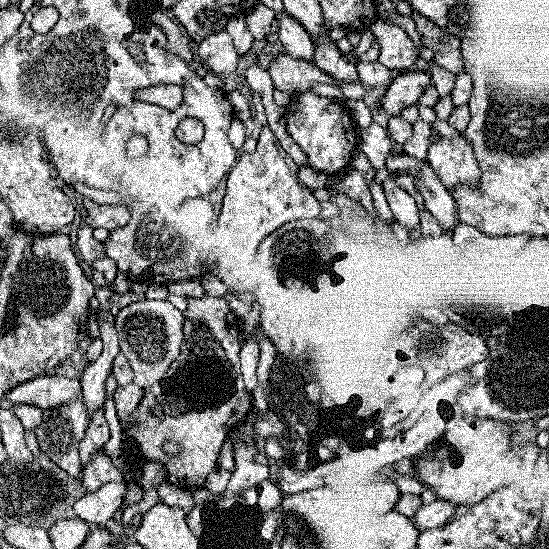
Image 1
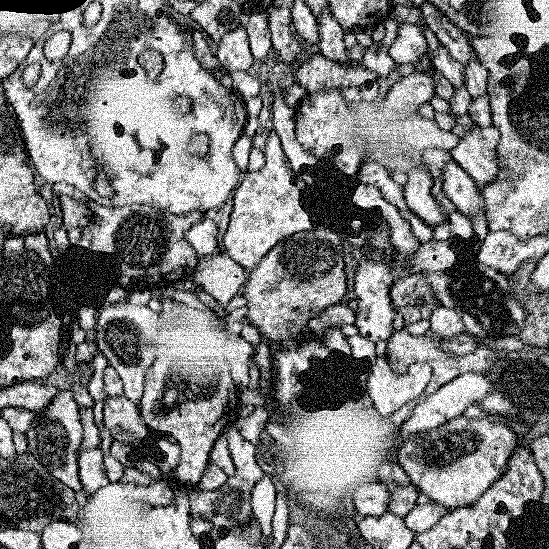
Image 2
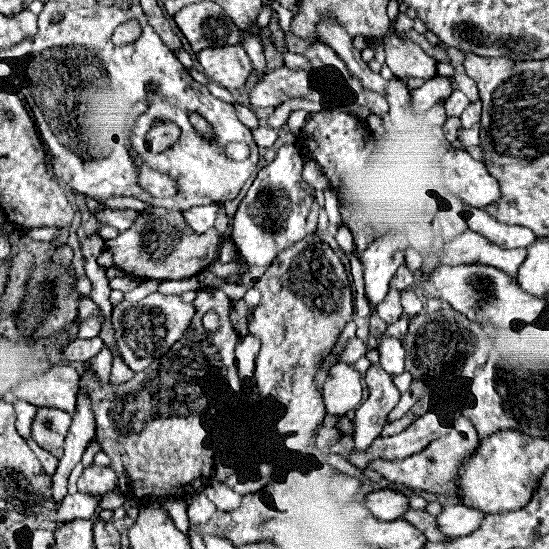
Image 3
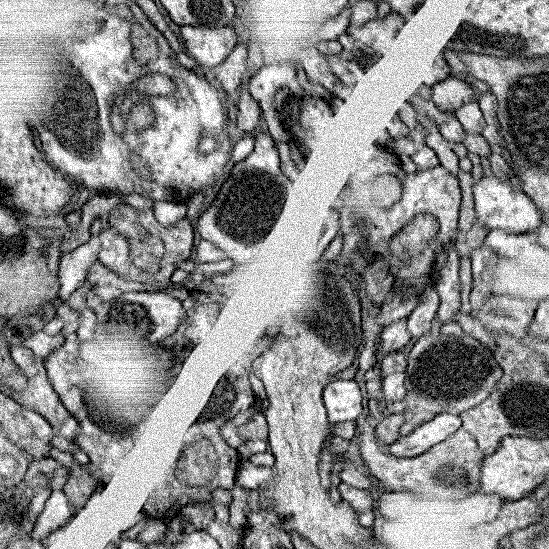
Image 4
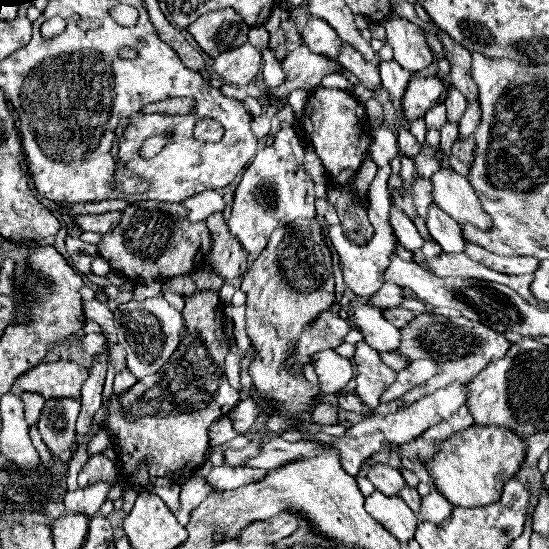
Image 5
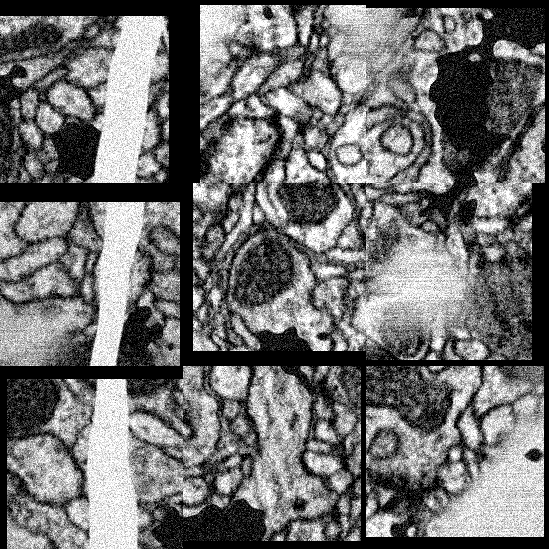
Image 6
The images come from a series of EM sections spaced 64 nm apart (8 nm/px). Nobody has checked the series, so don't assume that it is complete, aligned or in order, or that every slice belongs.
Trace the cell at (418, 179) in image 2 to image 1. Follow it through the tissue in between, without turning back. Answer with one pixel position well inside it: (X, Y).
(403, 206)

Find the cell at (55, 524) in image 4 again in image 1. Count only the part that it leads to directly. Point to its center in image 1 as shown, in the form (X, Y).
(99, 507)

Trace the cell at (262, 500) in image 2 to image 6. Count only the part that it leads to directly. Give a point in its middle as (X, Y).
(343, 479)

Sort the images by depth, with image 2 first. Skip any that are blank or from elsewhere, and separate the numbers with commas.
2, 1, 5, 3, 6, 4

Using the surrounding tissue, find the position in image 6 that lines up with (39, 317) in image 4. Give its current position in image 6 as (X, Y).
(479, 328)

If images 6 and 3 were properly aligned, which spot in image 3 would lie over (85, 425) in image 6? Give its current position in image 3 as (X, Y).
(464, 420)

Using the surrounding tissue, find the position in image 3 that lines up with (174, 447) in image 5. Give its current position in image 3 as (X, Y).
(177, 454)

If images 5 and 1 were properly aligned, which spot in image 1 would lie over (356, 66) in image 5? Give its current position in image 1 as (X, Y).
(338, 75)

